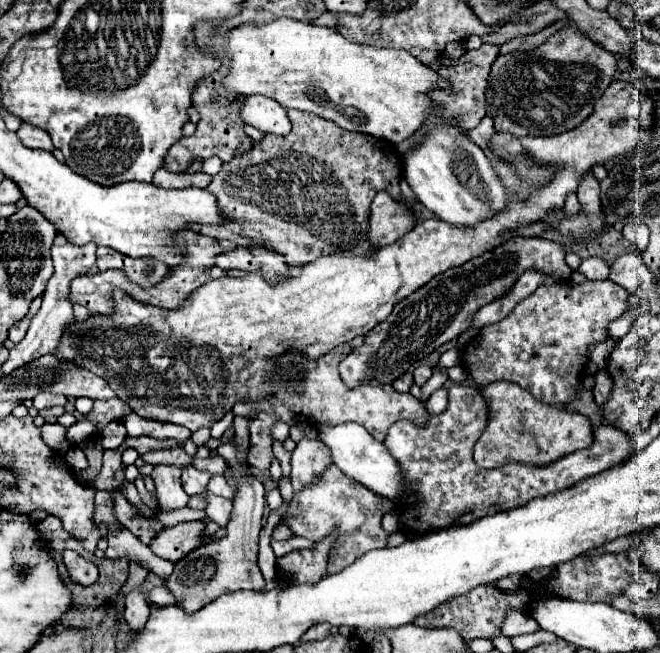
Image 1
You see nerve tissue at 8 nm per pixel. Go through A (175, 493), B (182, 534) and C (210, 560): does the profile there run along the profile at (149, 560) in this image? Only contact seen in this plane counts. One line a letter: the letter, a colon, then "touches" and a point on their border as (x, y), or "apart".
A: apart
B: touches (158, 555)
C: touches (171, 572)

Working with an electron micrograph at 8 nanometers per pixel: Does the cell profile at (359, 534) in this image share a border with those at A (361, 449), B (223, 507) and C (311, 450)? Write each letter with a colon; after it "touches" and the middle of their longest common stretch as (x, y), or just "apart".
A: touches (354, 479)
B: apart
C: touches (315, 478)

